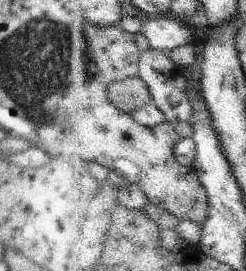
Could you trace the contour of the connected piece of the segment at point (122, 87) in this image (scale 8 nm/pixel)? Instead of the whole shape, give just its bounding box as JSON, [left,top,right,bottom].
[109,76,154,114]

